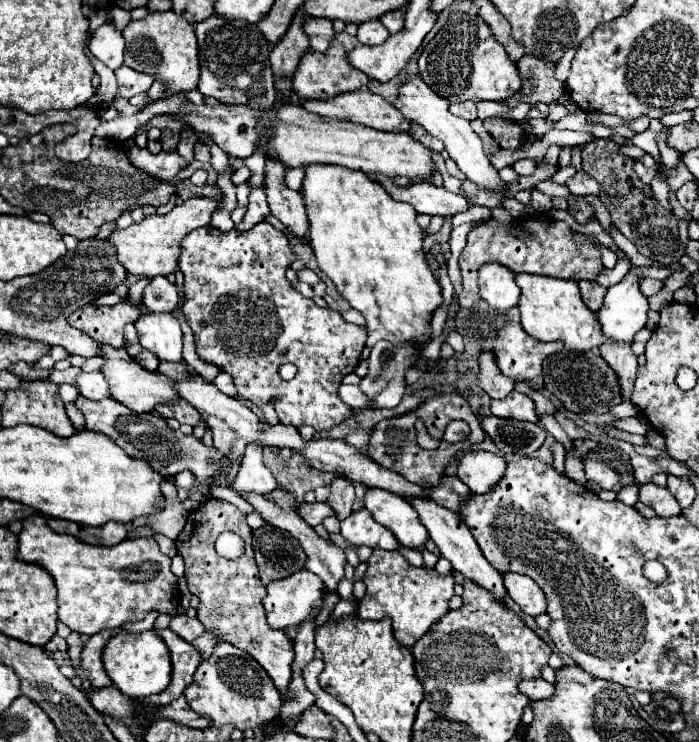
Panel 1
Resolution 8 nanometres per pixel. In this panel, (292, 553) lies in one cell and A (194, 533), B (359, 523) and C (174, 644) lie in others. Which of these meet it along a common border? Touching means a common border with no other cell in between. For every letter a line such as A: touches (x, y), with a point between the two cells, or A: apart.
A: touches (255, 561)
B: apart
C: apart

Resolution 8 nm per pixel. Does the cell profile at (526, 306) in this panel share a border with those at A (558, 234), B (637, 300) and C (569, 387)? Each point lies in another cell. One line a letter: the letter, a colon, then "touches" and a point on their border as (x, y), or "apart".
A: touches (547, 276)
B: touches (600, 327)
C: touches (579, 351)

